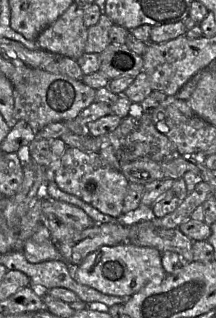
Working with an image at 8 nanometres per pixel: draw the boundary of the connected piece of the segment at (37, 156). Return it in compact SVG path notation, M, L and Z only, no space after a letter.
M36 138L28 145L31 160L42 165L47 170L47 182L54 180L54 172L60 165L61 158L67 145L61 138L45 139Z

